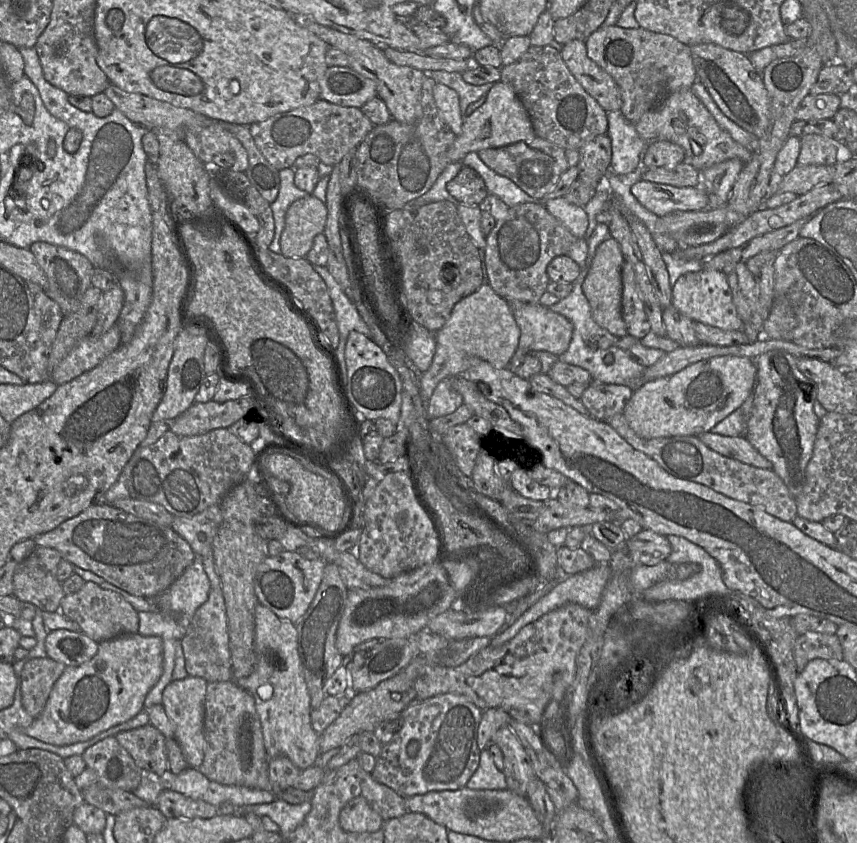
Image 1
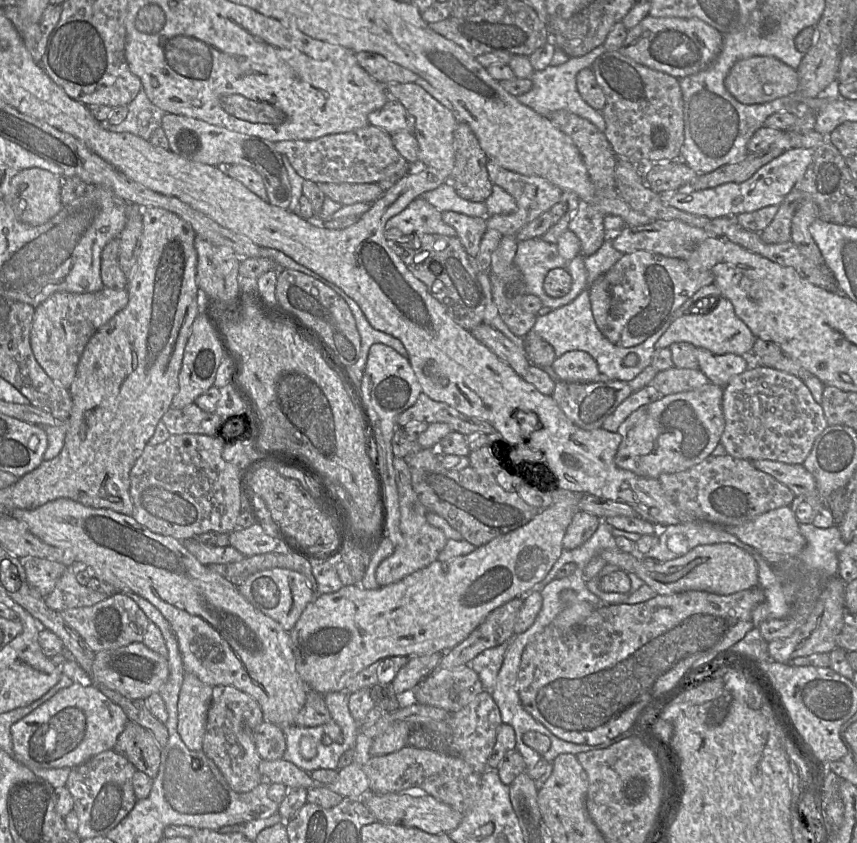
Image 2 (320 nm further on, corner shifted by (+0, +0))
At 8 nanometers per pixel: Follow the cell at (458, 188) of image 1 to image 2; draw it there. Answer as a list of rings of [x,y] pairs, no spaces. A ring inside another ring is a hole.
[[[459,121],[454,130],[454,152],[454,168],[446,182],[450,182],[463,199],[485,202],[493,191],[486,168],[488,158],[464,121]]]

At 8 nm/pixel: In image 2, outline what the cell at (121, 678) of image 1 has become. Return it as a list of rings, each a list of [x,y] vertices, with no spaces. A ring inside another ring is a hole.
[[[75,681],[11,726],[10,734],[15,760],[28,768],[72,769],[101,752],[112,750],[128,721],[124,710],[105,696],[95,684]]]

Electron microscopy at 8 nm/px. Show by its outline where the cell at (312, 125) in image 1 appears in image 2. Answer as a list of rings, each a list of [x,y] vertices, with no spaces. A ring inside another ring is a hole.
[[[370,124],[352,132],[330,134],[315,140],[278,141],[275,147],[280,154],[288,157],[303,179],[315,183],[397,182],[411,168],[411,164],[393,146],[391,135]]]

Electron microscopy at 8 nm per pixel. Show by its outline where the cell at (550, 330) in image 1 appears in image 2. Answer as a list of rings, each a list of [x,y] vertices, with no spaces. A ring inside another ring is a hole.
[[[579,350],[568,351],[556,358],[552,368],[557,379],[565,382],[594,382],[600,374],[591,355]]]

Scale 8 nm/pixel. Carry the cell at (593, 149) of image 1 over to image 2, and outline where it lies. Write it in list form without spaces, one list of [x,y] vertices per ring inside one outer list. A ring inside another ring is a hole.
[[[580,199],[577,211],[569,223],[569,229],[580,240],[579,255],[590,256],[602,246],[605,240],[604,217],[594,206]]]

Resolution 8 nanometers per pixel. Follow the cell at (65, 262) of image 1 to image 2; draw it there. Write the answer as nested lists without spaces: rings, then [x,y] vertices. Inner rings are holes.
[[[104,287],[93,293],[56,292],[35,307],[30,344],[37,362],[54,383],[70,388],[87,343],[101,326],[126,307],[128,300],[126,289]]]

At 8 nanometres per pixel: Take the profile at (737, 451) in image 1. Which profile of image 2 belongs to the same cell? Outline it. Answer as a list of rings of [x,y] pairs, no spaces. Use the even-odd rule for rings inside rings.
[[[768,459],[752,461],[754,467],[773,476],[777,481],[787,486],[795,496],[806,495],[816,488],[813,475],[803,464],[787,464]]]

